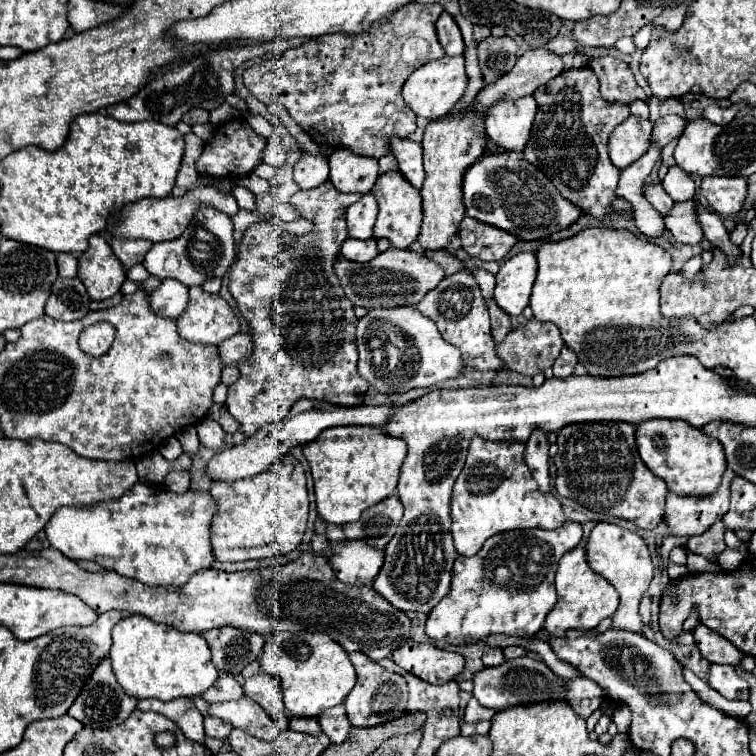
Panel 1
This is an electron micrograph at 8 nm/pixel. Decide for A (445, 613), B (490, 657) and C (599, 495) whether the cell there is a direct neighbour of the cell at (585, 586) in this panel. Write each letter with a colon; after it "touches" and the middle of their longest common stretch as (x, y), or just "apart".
A: touches (554, 582)
B: apart
C: apart

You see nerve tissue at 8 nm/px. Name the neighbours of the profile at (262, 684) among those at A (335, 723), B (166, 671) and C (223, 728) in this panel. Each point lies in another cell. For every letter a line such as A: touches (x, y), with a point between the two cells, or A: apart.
A: apart
B: apart
C: apart

